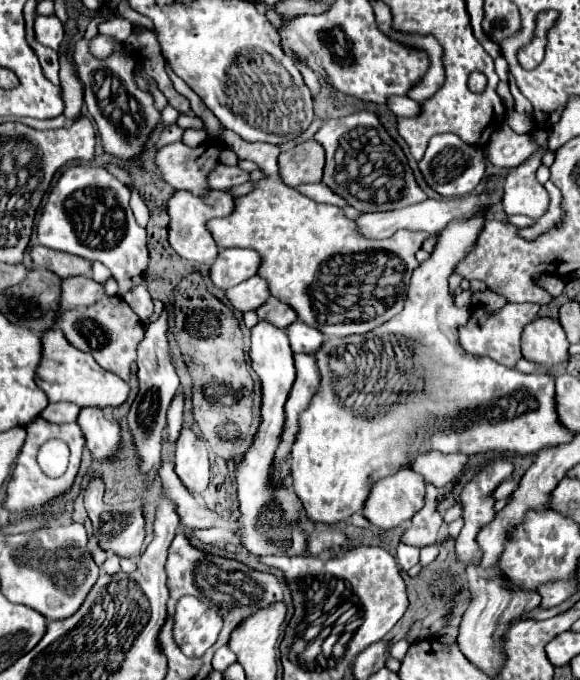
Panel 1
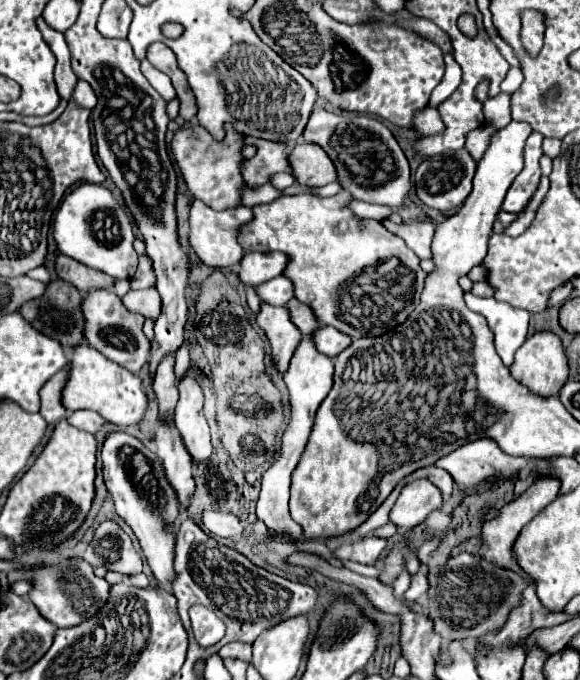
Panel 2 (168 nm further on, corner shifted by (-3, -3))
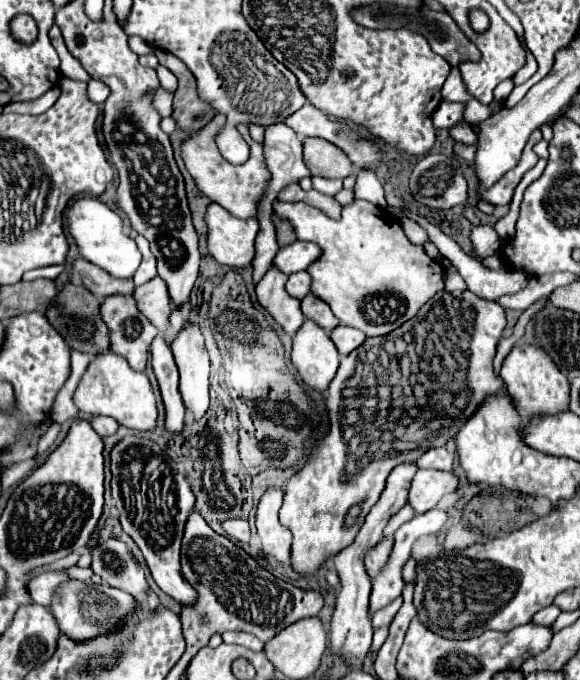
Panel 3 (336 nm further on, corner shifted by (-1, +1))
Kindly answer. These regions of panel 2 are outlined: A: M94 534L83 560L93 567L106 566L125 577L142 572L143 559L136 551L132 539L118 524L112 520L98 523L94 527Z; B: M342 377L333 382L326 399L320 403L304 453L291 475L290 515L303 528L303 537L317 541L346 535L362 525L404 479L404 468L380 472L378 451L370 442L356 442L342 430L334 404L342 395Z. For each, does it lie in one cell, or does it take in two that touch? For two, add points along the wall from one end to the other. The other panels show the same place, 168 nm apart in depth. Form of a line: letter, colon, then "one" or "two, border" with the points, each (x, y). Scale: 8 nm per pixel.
A: one
B: one

